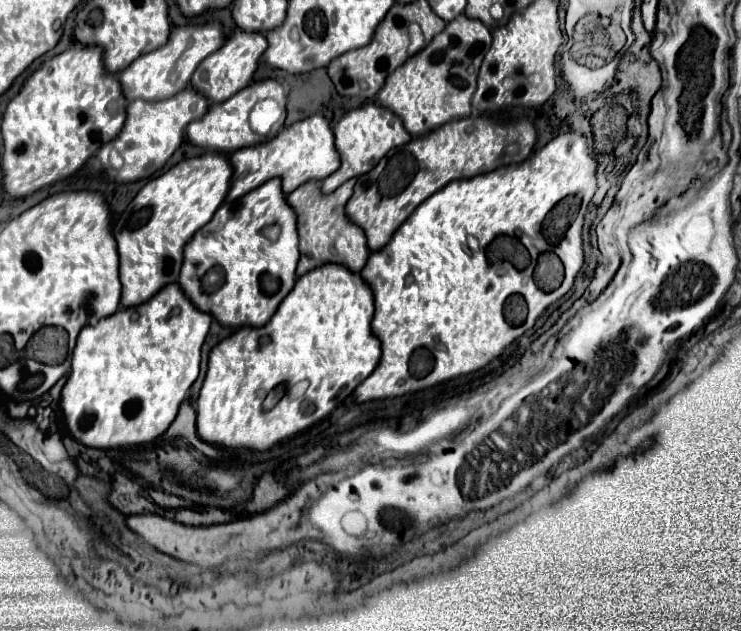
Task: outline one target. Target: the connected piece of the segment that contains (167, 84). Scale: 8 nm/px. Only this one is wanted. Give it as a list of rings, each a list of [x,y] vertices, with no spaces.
[[[209,20],[205,24],[173,26],[165,46],[161,46],[149,54],[143,54],[141,58],[133,60],[133,64],[129,64],[123,72],[119,72],[123,94],[127,96],[129,102],[133,102],[135,98],[165,100],[165,98],[177,94],[179,90],[183,90],[189,84],[199,62],[203,58],[207,58],[211,52],[219,50],[223,46],[223,42],[225,42],[223,26],[217,20]]]

